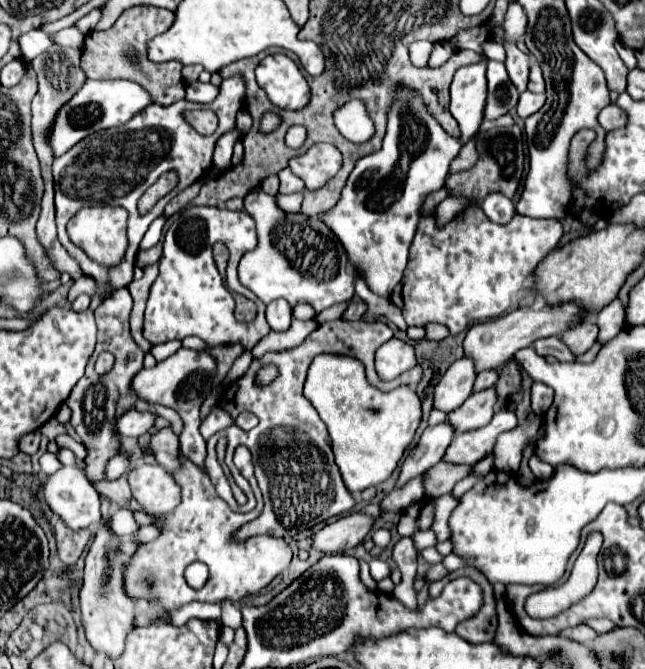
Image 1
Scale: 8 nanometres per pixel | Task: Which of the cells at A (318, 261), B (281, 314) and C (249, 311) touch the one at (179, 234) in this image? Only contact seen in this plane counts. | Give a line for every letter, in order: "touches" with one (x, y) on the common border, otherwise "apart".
A: touches (257, 240)
B: touches (266, 317)
C: touches (236, 317)

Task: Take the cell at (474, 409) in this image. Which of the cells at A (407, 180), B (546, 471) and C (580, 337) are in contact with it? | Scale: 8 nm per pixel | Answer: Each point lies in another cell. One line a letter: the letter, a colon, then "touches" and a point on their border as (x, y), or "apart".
A: apart
B: apart
C: apart

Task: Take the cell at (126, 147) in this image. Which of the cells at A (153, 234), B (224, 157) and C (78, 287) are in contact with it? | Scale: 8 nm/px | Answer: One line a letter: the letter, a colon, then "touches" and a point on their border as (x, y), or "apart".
A: touches (147, 230)
B: touches (212, 155)
C: touches (93, 279)

